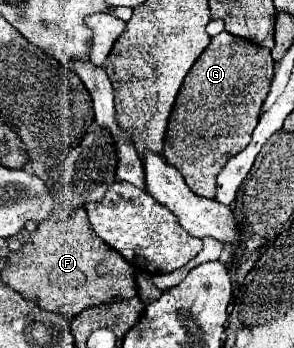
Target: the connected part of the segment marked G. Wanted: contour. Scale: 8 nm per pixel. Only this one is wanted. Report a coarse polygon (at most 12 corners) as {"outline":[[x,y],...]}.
{"outline":[[222,31],[188,71],[162,155],[196,195],[250,143],[266,47]]}

